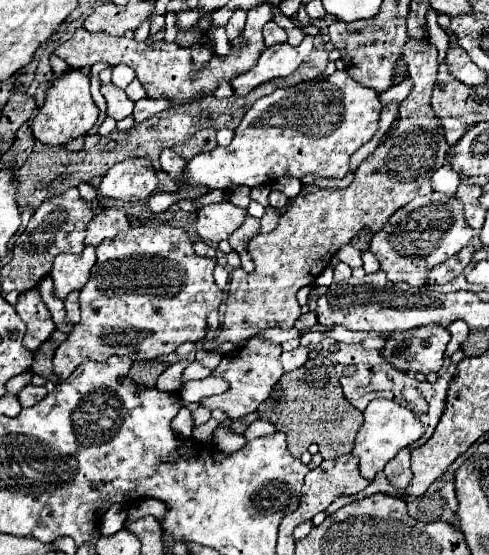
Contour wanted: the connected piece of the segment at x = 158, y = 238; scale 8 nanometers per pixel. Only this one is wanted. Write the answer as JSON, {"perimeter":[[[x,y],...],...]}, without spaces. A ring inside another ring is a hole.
{"perimeter":[[[141,224],[141,226],[131,226],[127,232],[119,234],[115,240],[105,240],[97,246],[97,262],[91,270],[91,278],[85,284],[85,288],[81,290],[81,322],[75,324],[73,332],[67,336],[67,340],[57,348],[55,358],[53,358],[53,366],[55,366],[55,374],[59,380],[65,380],[71,376],[71,372],[83,364],[85,360],[97,360],[97,362],[105,362],[109,356],[129,356],[131,360],[155,360],[159,356],[167,356],[171,352],[177,350],[177,346],[181,346],[183,342],[197,342],[205,336],[205,320],[207,314],[213,308],[219,308],[223,292],[217,288],[215,280],[213,280],[213,268],[215,268],[215,260],[211,258],[201,258],[195,254],[193,250],[193,242],[189,240],[189,234],[185,228],[177,228],[177,226],[169,226],[169,224]]]}

